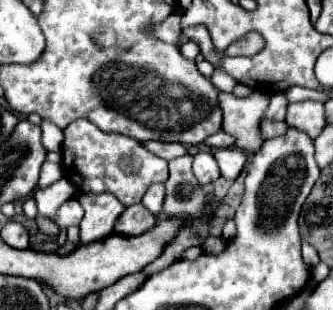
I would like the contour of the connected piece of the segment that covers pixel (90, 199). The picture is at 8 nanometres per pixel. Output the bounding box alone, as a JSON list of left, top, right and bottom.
[77,192,125,244]

